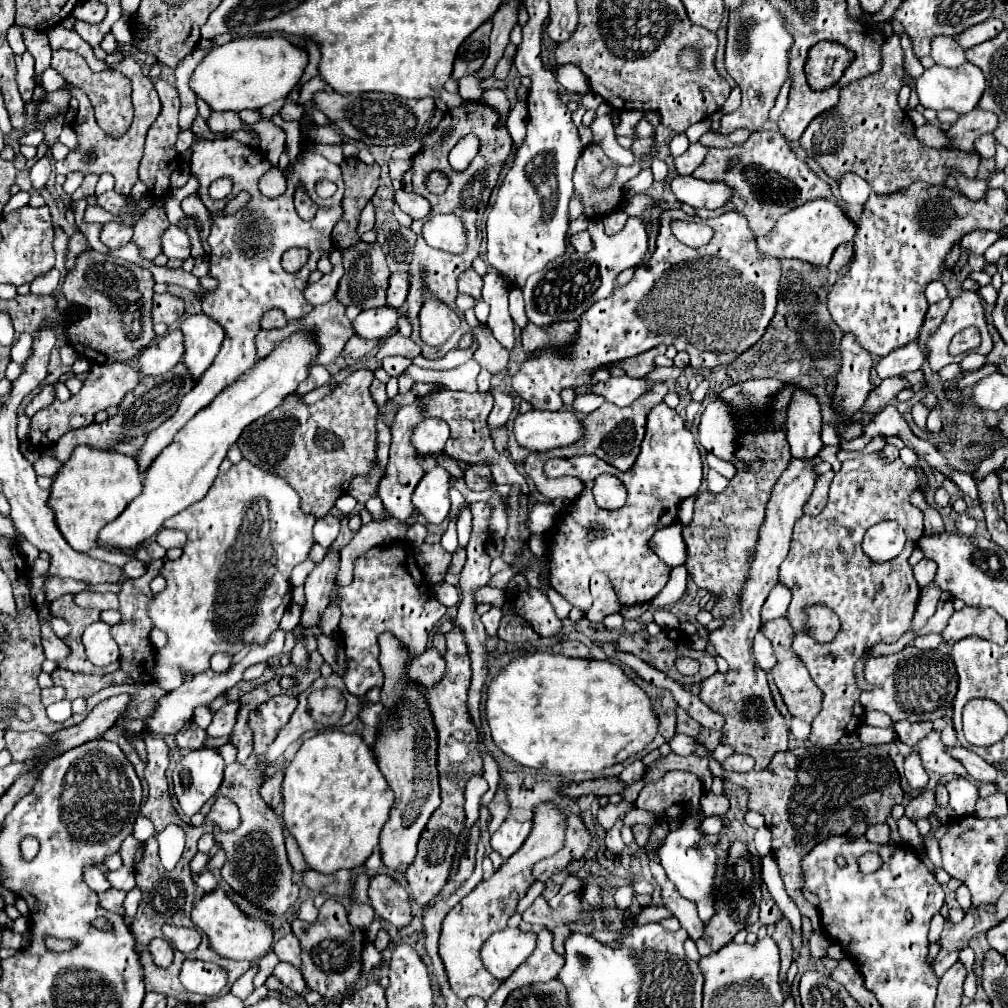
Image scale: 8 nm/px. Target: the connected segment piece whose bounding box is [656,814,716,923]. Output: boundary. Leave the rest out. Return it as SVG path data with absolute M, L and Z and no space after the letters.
M699 814L690 815L678 831L670 831L666 839L662 841L662 845L656 849L656 855L660 859L660 865L664 865L668 879L676 885L680 895L694 901L702 923L708 923L712 915L716 913L714 897L712 897L714 893L712 877L716 871L716 853L714 853L714 845L704 835L698 833L697 827L702 822L700 816Z

